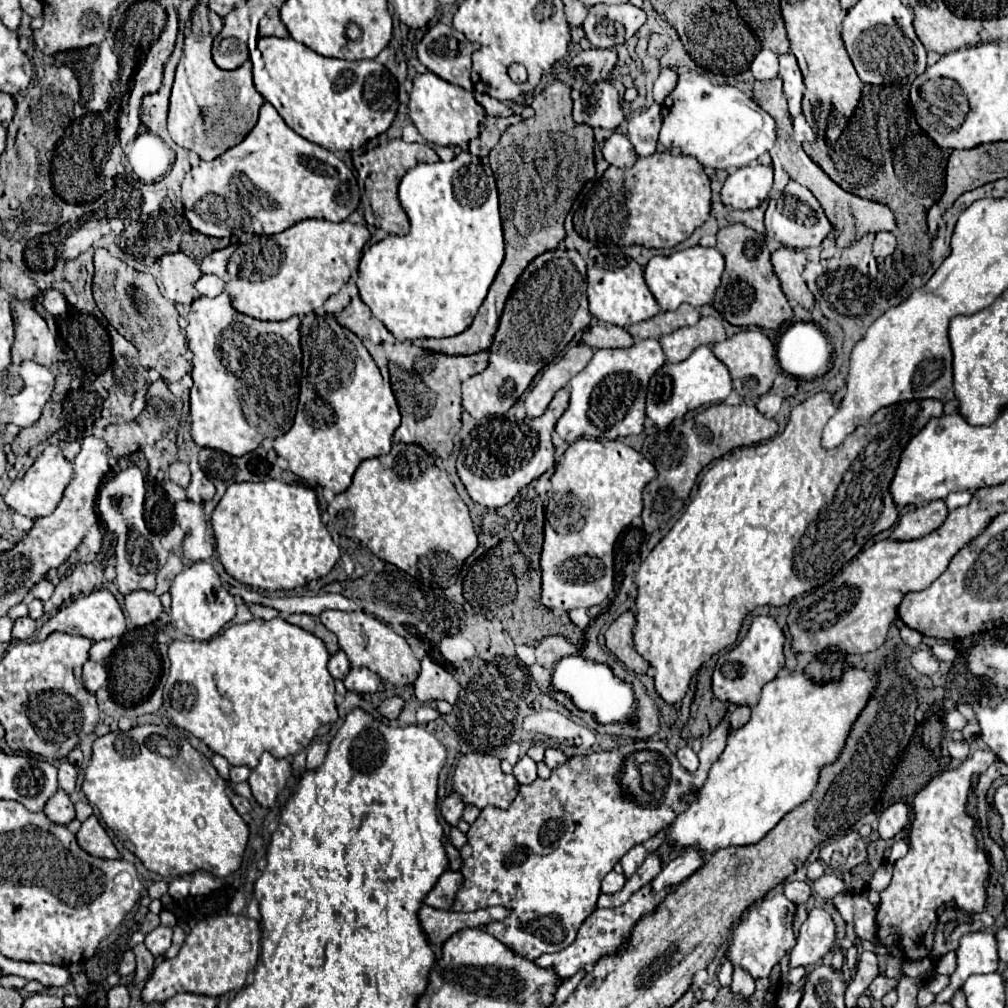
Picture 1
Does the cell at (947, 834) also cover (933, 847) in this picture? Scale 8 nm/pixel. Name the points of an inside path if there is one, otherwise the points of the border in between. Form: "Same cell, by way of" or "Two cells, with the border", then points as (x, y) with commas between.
Same cell, by way of (938, 839)

